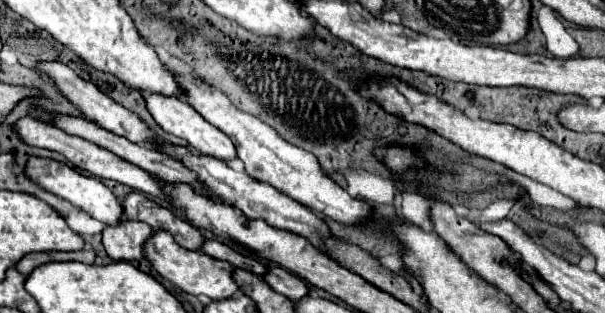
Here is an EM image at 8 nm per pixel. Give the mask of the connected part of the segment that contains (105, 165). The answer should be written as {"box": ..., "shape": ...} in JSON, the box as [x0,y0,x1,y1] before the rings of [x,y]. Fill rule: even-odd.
{"box":[18,118,170,200],"shape":[[[20,118],[18,120],[18,134],[20,138],[26,142],[26,144],[32,144],[32,146],[40,146],[40,148],[48,148],[48,150],[54,150],[54,152],[60,152],[68,158],[68,162],[72,162],[74,166],[78,166],[80,170],[86,170],[90,172],[92,176],[96,178],[110,178],[110,180],[116,180],[120,184],[126,184],[134,190],[140,190],[144,194],[150,194],[154,198],[160,198],[160,200],[170,200],[168,194],[164,192],[164,186],[160,182],[156,182],[150,174],[146,174],[144,170],[138,170],[136,166],[130,166],[128,162],[124,162],[122,158],[118,158],[116,154],[110,154],[108,150],[80,138],[80,136],[72,136],[56,126],[50,126],[50,124],[44,124],[44,122],[38,122],[34,118]]]}

